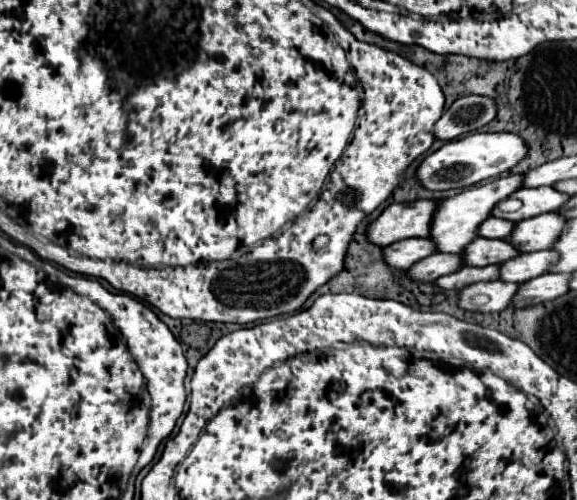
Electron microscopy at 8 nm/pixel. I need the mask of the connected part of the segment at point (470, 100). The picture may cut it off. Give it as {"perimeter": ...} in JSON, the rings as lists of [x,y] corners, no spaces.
{"perimeter":[[[467,95],[457,99],[441,115],[441,119],[431,127],[431,133],[435,139],[453,141],[469,131],[481,129],[483,125],[491,123],[495,119],[495,113],[497,113],[497,107],[491,97]]]}

